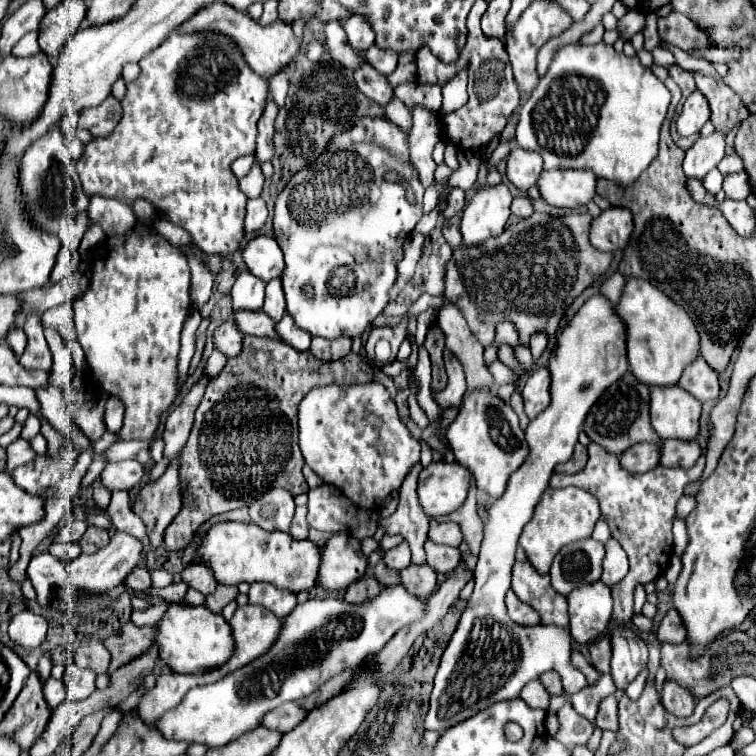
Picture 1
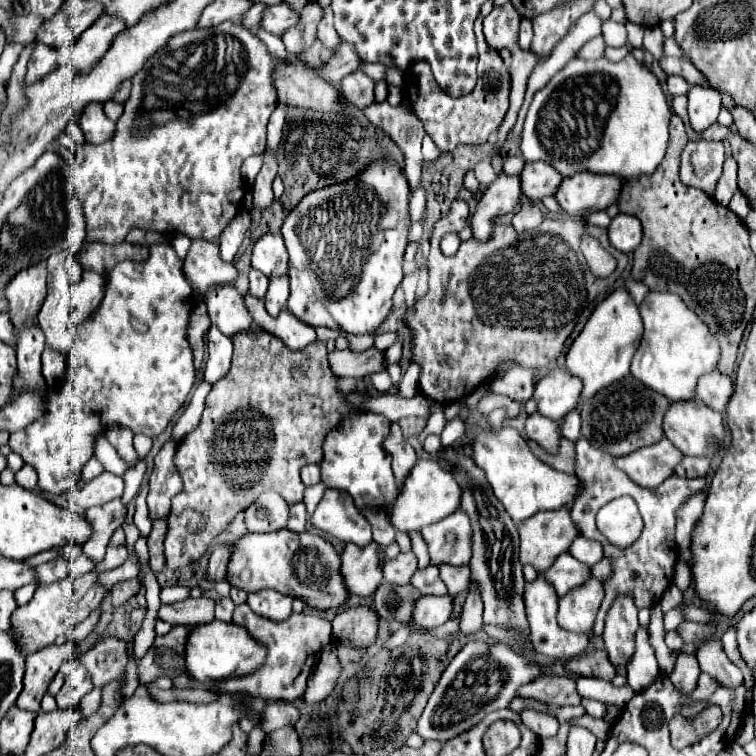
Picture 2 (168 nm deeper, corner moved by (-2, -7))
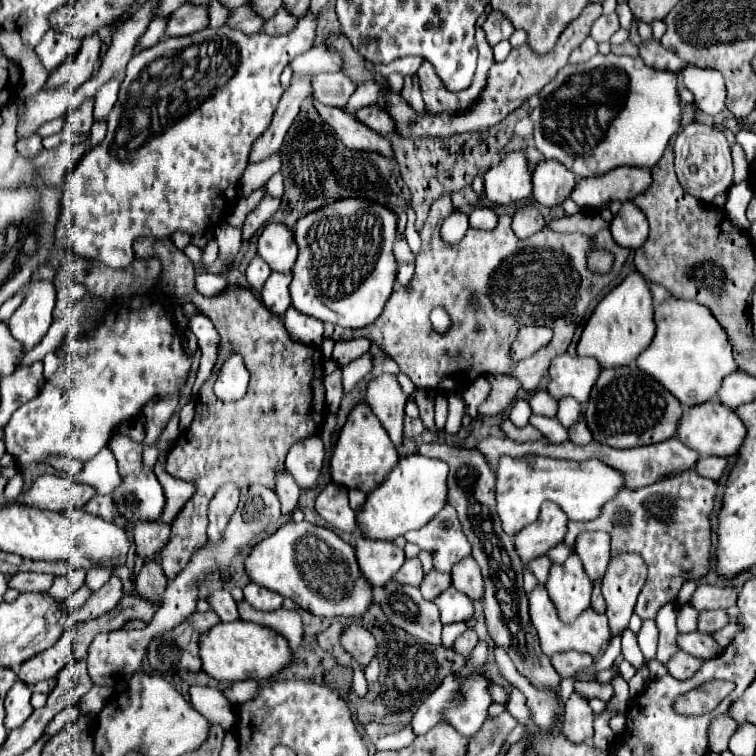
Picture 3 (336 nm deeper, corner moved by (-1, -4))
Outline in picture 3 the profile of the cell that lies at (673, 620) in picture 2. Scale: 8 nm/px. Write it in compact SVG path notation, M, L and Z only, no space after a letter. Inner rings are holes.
M699 586L689 600L689 606L697 606L699 612L703 610L719 610L729 608L737 600L737 592L733 588L721 588L721 586Z

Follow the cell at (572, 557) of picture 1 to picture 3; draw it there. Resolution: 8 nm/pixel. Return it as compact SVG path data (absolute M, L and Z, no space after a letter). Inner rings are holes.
M541 556L541 558L537 558L537 560L533 560L533 562L527 564L527 568L537 576L539 584L545 584L547 582L547 576L549 576L551 566L553 566L553 562L547 556Z

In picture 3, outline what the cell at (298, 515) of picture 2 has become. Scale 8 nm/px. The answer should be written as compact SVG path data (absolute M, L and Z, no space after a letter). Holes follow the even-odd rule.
M285 470L285 474L281 474L281 478L277 480L277 496L281 500L281 510L285 516L291 516L293 510L297 508L297 502L299 502L299 494L301 494L301 488L295 484L293 476Z

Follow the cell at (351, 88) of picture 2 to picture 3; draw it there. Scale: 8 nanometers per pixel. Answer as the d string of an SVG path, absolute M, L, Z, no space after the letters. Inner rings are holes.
M341 72L317 74L313 78L313 98L327 106L345 106L355 90L357 84Z

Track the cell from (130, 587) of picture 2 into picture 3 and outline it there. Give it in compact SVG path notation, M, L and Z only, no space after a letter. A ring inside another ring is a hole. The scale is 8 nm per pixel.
M111 576L111 580L97 592L93 592L93 596L89 598L89 602L71 612L71 620L73 622L81 622L81 620L89 620L89 618L97 618L109 610L113 610L113 606L117 606L117 602L123 596L123 582L119 576Z

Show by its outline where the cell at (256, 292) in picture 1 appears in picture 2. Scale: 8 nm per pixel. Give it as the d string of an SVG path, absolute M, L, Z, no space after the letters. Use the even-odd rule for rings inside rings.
M258 269L250 271L250 293L254 297L264 297L268 289L268 277L264 273L258 273Z

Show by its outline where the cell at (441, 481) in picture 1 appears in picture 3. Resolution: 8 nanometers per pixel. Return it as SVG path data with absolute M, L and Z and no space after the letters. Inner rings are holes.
M421 454L401 458L381 488L373 490L367 496L363 508L357 512L357 522L363 536L377 540L395 540L409 530L425 526L447 504L447 472L449 466L445 466L441 460L433 460Z

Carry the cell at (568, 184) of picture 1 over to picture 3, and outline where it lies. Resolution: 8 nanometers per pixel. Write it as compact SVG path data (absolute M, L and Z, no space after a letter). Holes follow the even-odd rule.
M621 166L601 176L581 178L573 188L571 198L579 208L601 208L613 200L633 200L649 182L649 168Z

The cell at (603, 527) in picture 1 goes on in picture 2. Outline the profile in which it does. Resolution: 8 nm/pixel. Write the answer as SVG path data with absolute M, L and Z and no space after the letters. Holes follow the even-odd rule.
M576 537L574 543L570 545L568 553L578 559L580 563L592 567L594 563L598 563L602 559L602 545L596 543L596 541L590 541L590 539L584 539L584 537Z

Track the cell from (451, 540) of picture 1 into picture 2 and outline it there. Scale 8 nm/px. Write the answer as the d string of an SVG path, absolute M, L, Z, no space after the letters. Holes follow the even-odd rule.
M462 511L424 527L420 533L428 545L432 565L466 565L470 561L470 521Z

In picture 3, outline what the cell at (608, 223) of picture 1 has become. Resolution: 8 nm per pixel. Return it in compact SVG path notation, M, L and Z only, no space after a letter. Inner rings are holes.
M625 202L621 206L619 214L611 220L609 230L613 234L613 240L619 246L631 248L631 250L637 250L639 246L643 246L647 238L645 216L641 214L641 210L637 210L637 206L633 206L633 202Z

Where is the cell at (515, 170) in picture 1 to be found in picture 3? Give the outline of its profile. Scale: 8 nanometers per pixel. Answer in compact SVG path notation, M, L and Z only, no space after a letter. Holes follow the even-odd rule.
M541 160L533 170L533 198L541 206L559 206L575 184L575 174L557 160Z

